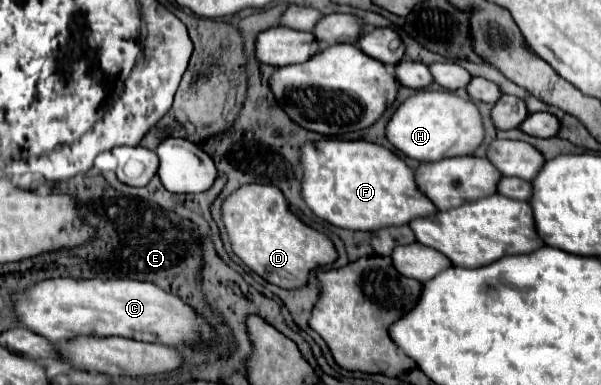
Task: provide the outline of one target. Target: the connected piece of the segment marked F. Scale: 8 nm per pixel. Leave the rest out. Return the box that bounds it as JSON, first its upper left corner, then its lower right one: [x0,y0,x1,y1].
[300,137,436,231]

